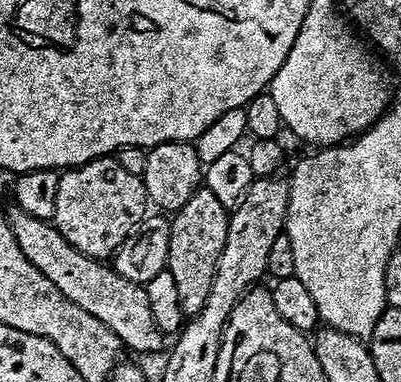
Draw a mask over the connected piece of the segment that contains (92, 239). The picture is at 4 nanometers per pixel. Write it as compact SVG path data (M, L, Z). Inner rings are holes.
M116 158L90 160L59 175L52 223L72 247L91 260L102 262L113 257L138 232L136 230L146 216L146 208L146 184L141 176L128 174Z

